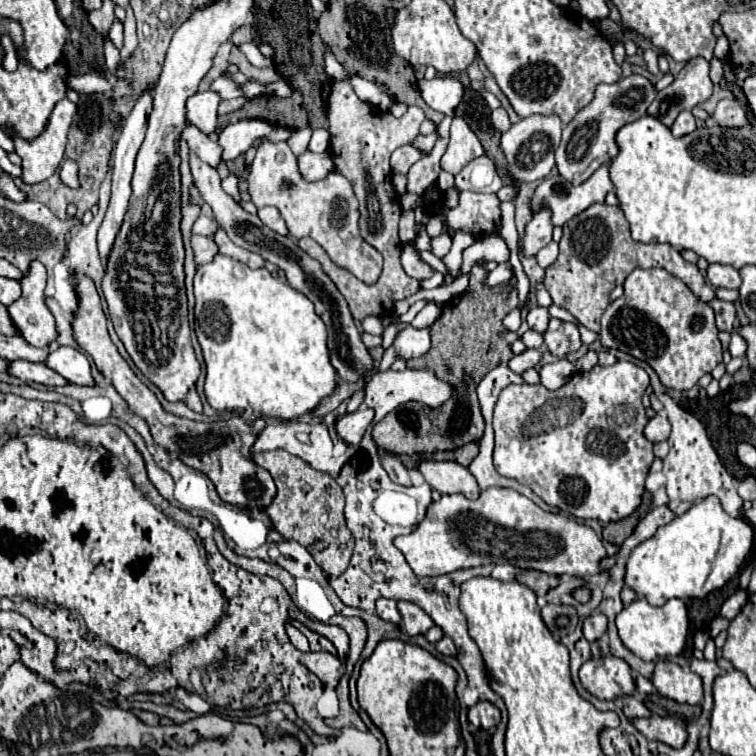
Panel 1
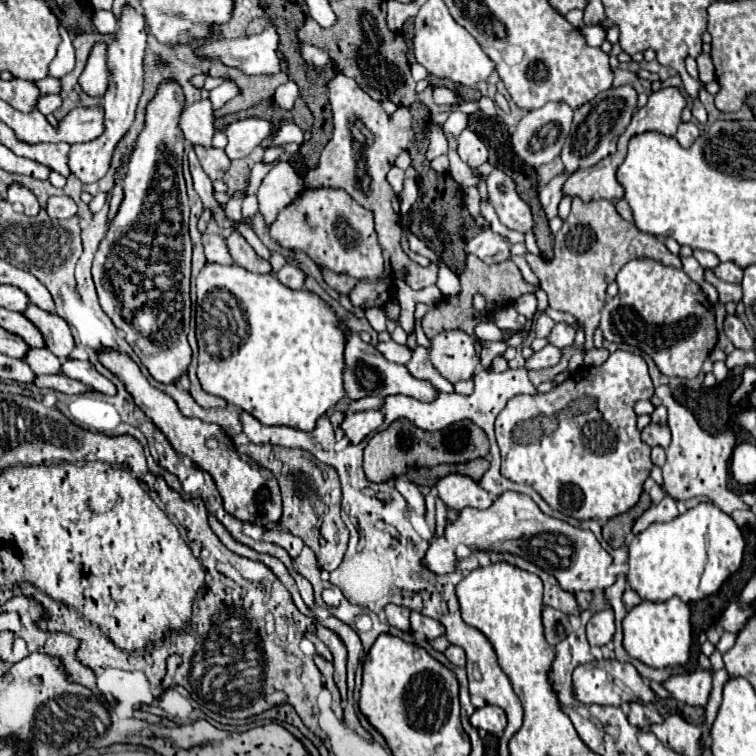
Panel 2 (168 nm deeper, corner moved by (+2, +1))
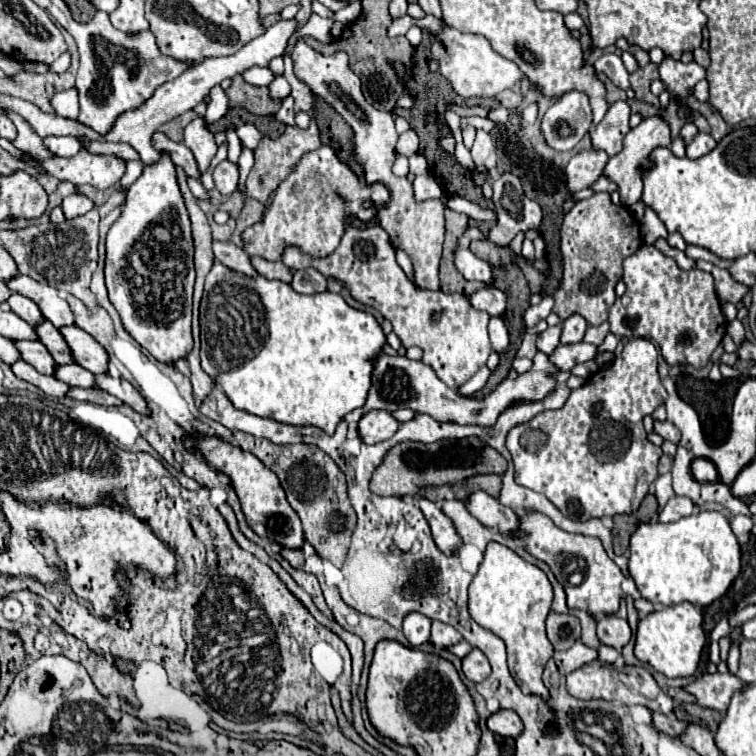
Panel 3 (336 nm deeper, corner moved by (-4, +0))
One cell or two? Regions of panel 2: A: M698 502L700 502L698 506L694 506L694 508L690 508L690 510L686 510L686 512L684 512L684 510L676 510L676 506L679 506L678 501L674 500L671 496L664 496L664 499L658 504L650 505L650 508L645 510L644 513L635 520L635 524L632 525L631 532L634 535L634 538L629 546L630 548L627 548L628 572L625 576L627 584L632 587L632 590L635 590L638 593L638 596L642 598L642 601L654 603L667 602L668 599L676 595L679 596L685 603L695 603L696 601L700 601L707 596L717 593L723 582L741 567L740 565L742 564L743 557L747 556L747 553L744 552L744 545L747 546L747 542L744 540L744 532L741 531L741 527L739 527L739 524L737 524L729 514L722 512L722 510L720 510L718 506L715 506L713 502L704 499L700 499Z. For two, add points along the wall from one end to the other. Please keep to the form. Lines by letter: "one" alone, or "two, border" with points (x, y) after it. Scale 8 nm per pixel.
A: two, border (681, 511), (672, 519), (654, 522), (634, 535)

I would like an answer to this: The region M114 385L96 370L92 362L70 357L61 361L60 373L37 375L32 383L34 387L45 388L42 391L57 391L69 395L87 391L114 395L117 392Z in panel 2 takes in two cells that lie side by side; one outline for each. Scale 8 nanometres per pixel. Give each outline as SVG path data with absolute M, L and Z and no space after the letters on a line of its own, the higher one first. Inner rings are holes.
M66 358L61 361L60 373L77 380L77 382L82 382L82 384L92 388L92 392L104 393L104 395L114 395L117 392L115 384L100 374L94 364L88 360Z
M44 374L37 375L33 378L32 386L38 386L38 388L45 388L42 391L57 391L64 394L81 394L81 392L92 391L92 388L77 382L72 378L68 378L65 374Z

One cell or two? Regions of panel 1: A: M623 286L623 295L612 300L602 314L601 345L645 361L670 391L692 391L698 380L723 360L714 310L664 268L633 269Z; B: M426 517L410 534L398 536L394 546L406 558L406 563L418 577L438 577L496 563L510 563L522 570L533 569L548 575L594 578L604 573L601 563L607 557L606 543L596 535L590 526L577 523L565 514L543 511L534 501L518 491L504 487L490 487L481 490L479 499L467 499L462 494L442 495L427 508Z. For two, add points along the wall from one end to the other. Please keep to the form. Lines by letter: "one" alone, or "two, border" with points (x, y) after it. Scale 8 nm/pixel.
A: one
B: one

